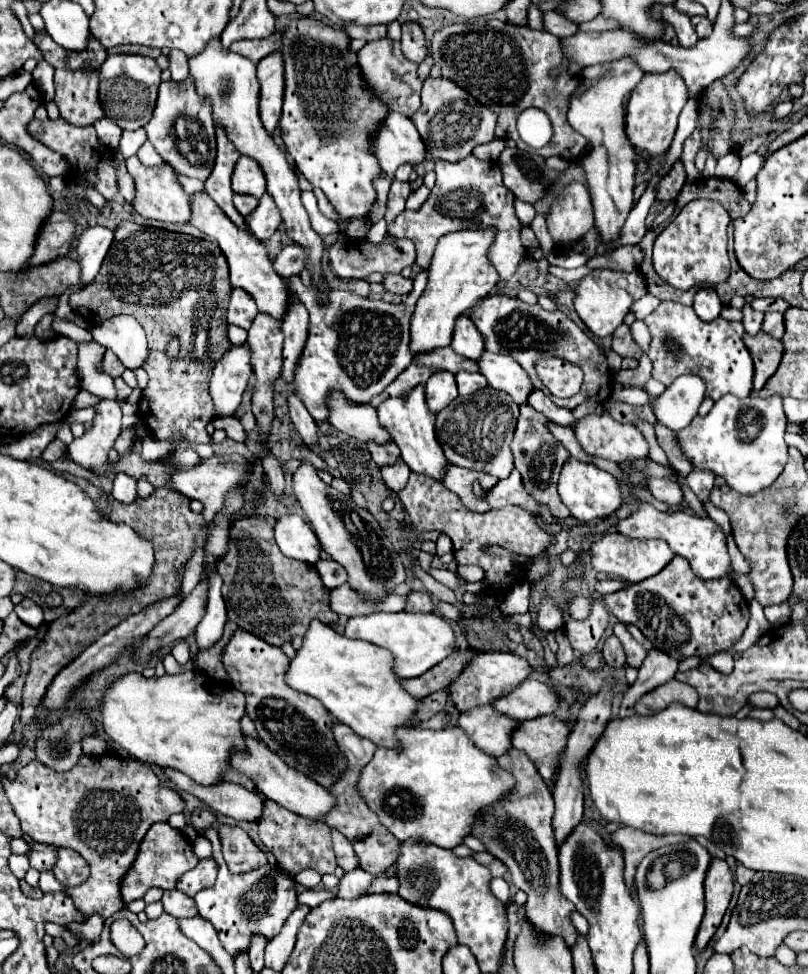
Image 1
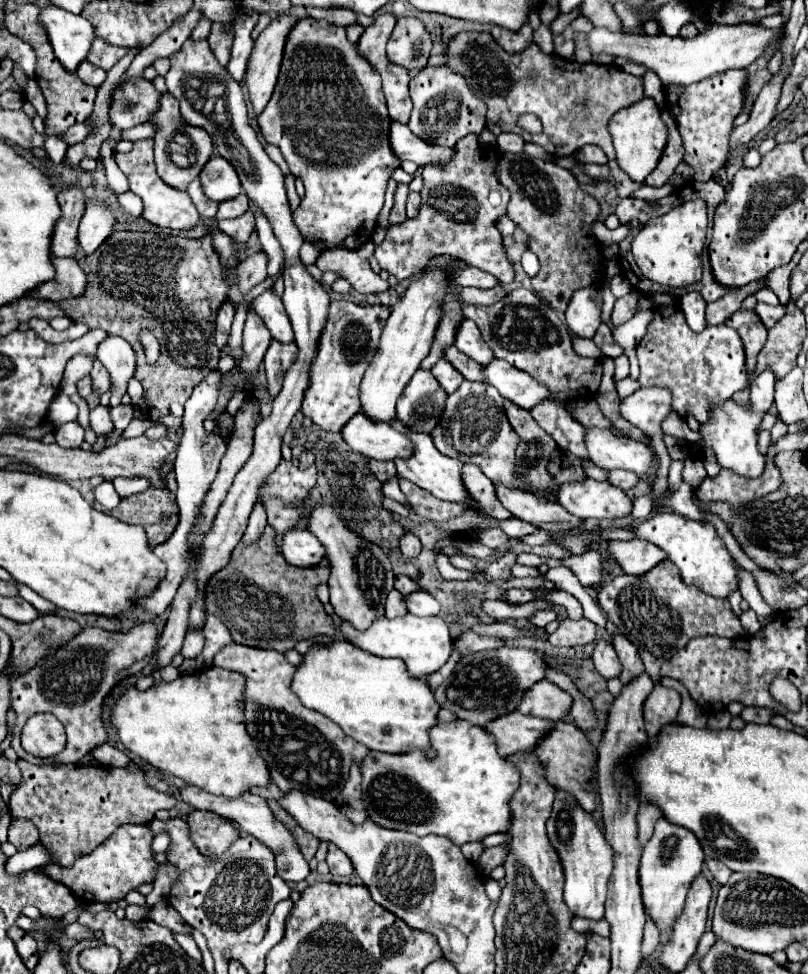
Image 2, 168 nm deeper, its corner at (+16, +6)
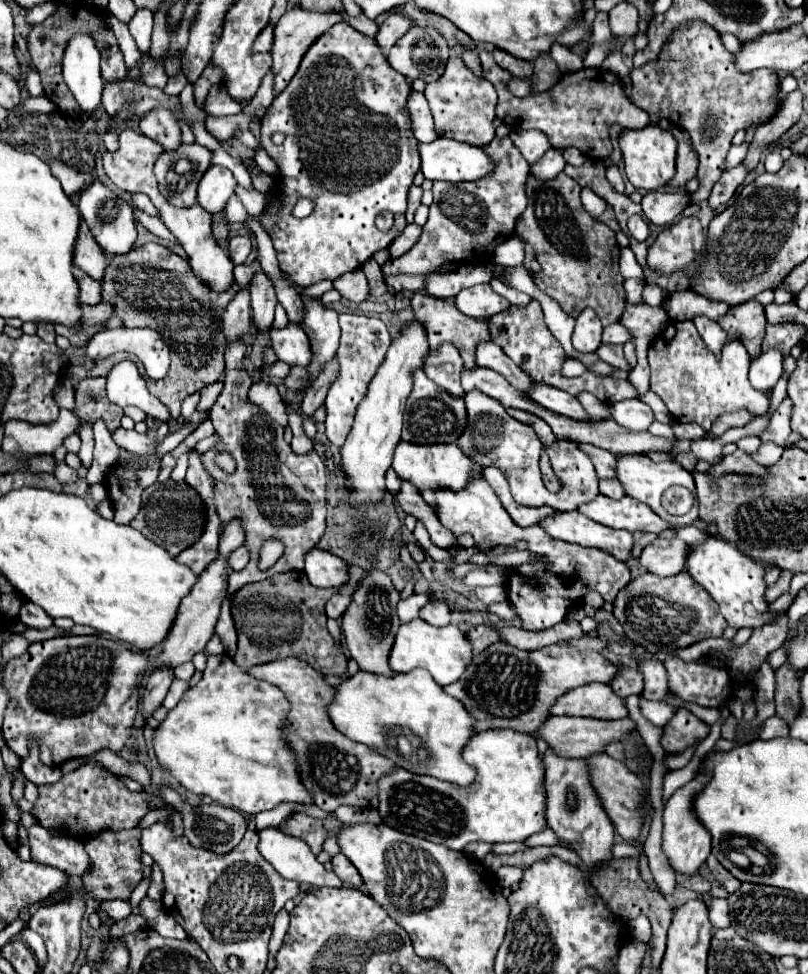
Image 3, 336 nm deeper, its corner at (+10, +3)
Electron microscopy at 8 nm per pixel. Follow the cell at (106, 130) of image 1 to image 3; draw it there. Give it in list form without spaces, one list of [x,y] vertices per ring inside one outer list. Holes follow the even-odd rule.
[[[134,193],[134,195],[132,195],[132,205],[134,205],[134,207],[144,209],[144,211],[146,211],[146,213],[150,213],[150,215],[158,215],[158,211],[156,211],[154,203],[150,203],[150,199],[148,199],[146,195],[138,195],[138,193]]]

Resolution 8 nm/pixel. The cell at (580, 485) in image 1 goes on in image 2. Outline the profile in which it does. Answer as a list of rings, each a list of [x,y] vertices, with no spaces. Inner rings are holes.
[[[592,478],[584,482],[570,482],[560,486],[558,502],[580,518],[616,520],[632,514],[632,500],[624,490]]]

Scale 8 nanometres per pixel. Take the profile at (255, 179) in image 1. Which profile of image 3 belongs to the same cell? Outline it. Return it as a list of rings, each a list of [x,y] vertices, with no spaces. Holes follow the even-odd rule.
[[[212,165],[200,179],[198,203],[210,213],[220,213],[226,207],[228,199],[236,193],[236,187],[238,183],[230,169]]]

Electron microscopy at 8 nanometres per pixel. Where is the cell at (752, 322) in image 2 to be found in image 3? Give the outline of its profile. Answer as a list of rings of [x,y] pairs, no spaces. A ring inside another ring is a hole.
[[[752,299],[750,303],[740,303],[738,307],[732,307],[732,311],[728,311],[728,315],[724,315],[718,323],[728,335],[742,339],[750,357],[758,359],[766,335],[764,307],[758,301]]]

